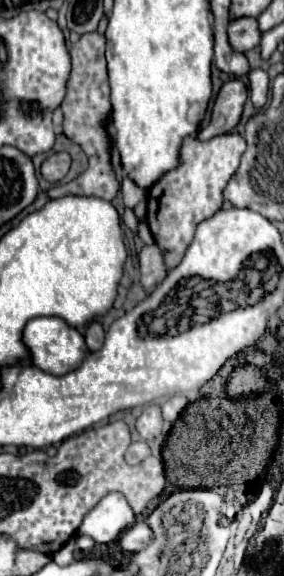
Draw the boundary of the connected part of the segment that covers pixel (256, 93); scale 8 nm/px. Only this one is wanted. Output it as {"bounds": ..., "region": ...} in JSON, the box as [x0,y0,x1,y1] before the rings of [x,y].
{"bounds":[248,69,268,109],"region":[[[252,69],[248,73],[250,79],[250,99],[260,109],[268,99],[268,73],[264,69]]]}

